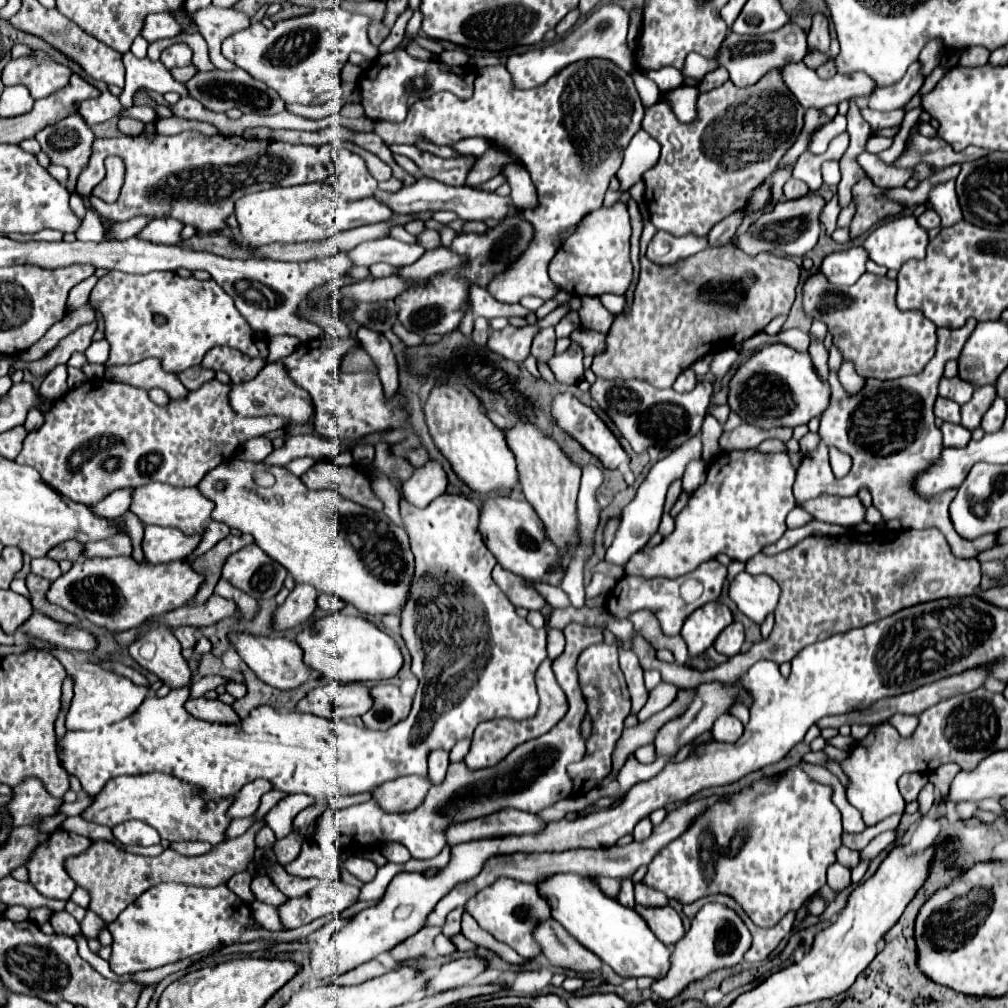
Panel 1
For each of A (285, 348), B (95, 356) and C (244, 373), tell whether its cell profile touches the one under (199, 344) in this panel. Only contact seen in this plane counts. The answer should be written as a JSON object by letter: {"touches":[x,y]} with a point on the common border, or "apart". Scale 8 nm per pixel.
{"A":{"touches":[267,347]},"B":{"touches":[109,350]},"C":{"touches":[234,349]}}

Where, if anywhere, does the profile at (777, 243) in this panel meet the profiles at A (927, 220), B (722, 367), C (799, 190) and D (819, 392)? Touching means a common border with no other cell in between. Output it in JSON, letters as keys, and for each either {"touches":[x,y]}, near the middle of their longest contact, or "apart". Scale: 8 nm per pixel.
{"A":"apart","B":"apart","C":{"touches":[796,198]},"D":"apart"}

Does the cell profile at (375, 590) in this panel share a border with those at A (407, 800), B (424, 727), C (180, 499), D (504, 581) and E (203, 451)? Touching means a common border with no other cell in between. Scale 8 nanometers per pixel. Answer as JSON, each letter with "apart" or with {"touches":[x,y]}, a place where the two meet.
{"A":"apart","B":{"touches":[413,566]},"C":{"touches":[208,499]},"D":"apart","E":{"touches":[214,467]}}

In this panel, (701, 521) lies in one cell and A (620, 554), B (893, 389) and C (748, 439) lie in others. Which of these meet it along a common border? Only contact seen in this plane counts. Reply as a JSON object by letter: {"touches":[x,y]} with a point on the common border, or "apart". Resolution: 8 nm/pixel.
{"A":{"touches":[633,555]},"B":{"touches":[792,487]},"C":{"touches":[740,449]}}

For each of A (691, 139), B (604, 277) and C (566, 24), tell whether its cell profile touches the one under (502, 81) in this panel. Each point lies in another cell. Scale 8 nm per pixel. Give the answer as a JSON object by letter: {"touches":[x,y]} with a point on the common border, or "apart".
{"A":{"touches":[642,118]},"B":{"touches":[548,272]},"C":"apart"}

